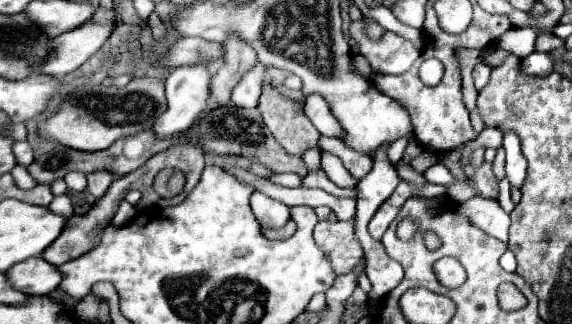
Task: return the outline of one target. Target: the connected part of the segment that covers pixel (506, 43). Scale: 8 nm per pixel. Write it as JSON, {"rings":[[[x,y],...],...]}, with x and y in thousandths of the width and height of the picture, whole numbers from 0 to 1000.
{"rings":[[[897,83],[886,102],[879,102],[879,114],[872,114],[869,151],[883,151],[883,157],[904,170],[907,182],[914,182],[925,164],[932,164],[932,127],[935,127],[932,90],[900,90]]]}

